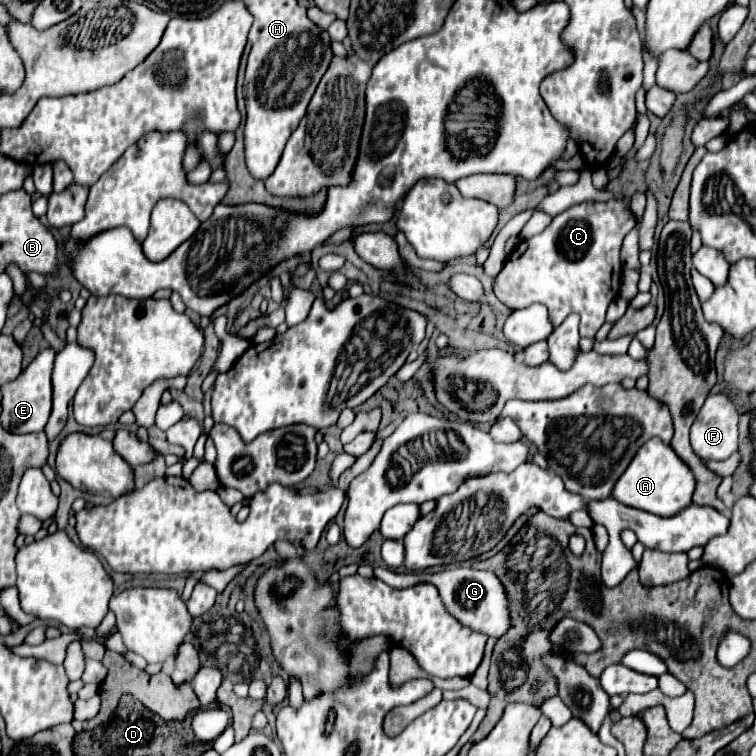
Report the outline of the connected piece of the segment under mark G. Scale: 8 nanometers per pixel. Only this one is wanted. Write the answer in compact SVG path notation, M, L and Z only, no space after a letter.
M376 567L374 575L384 581L390 587L402 589L402 587L412 587L418 583L432 583L446 609L464 625L470 625L474 631L486 633L490 637L504 637L508 633L508 629L512 627L512 617L510 617L510 601L506 595L506 589L502 585L502 581L490 573L490 571L476 571L476 569L466 569L466 567L458 567L458 569L446 569L440 573L398 573L392 569L384 569L384 567Z

